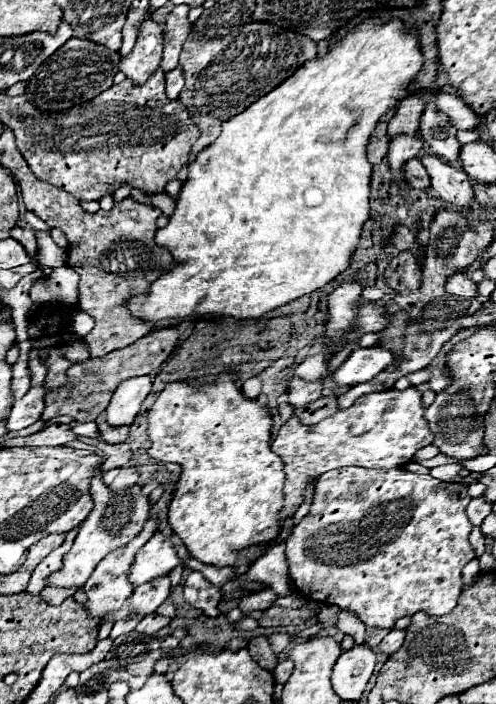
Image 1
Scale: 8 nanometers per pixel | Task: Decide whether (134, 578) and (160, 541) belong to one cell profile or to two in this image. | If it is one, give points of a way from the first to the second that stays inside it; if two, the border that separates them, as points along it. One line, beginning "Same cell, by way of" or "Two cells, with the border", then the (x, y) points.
Same cell, by way of (153, 560)

